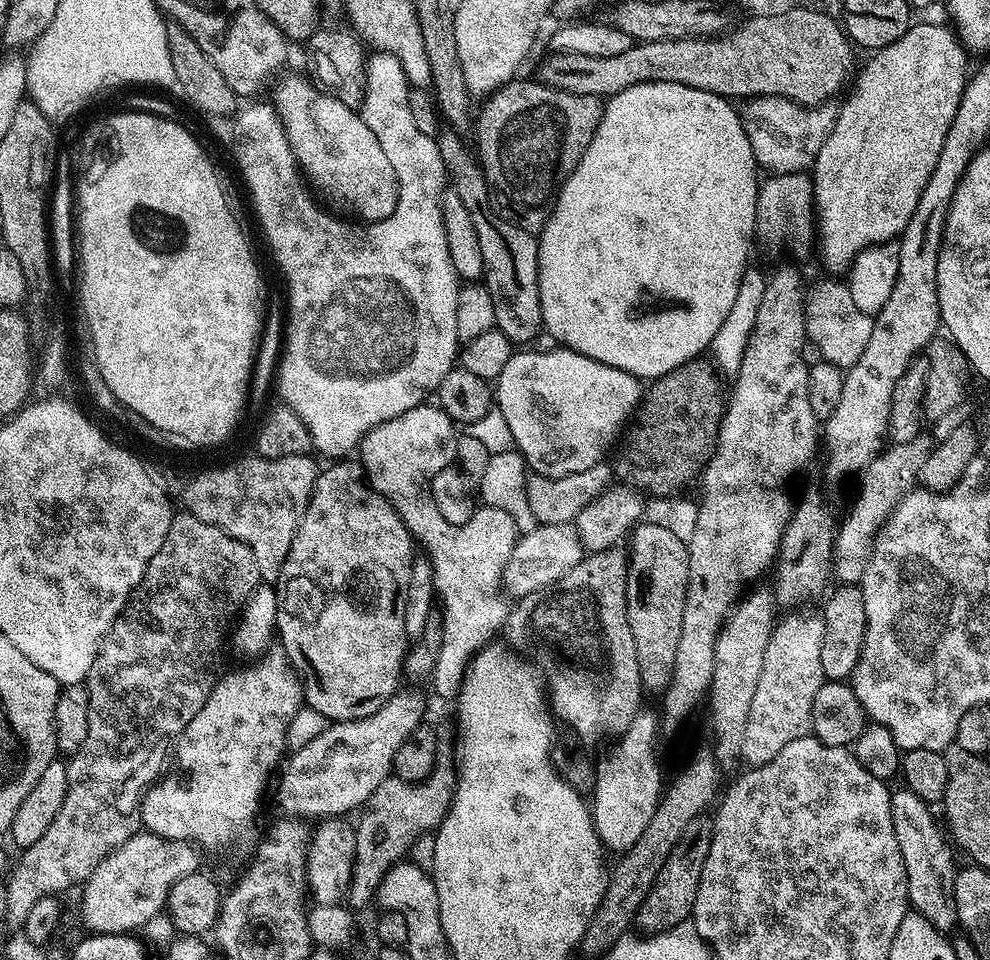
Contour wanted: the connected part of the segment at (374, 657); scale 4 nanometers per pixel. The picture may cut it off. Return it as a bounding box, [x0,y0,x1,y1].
[274,458,414,722]

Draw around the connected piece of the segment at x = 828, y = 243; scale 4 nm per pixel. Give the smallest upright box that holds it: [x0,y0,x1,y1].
[810,23,970,273]

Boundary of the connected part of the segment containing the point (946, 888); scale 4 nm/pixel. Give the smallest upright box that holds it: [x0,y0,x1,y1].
[890,787,958,934]

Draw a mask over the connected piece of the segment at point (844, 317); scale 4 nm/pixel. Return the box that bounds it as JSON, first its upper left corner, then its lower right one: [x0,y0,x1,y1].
[804,278,873,370]

